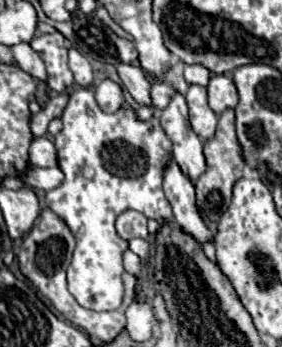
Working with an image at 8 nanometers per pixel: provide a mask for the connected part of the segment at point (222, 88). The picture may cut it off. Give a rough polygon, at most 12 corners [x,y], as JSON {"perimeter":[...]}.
{"perimeter":[[213,75],[207,85],[215,115],[237,105],[237,87],[229,75]]}

